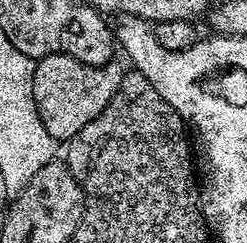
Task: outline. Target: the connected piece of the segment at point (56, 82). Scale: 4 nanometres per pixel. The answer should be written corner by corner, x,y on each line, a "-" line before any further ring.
48,55
34,66
32,88
38,113
46,133
57,141
67,141
80,132
118,93
126,74
123,62
113,61
106,65
86,65
69,55

